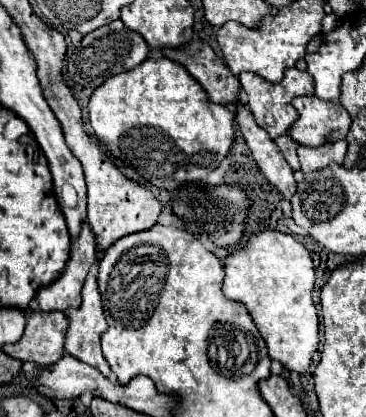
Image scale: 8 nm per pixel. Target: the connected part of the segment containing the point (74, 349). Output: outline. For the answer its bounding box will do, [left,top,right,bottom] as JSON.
[65,263,111,377]

